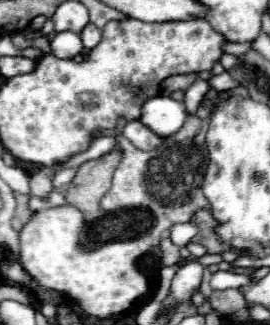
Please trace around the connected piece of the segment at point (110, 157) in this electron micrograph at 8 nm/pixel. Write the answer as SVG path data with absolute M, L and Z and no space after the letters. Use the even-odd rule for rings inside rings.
M113 149L111 153L87 161L77 169L75 179L71 181L69 189L65 191L67 203L79 207L89 221L95 221L101 217L99 201L107 193L107 187L111 185L113 171L117 169L121 161L121 151ZM107 165L109 165L109 177L107 177Z

